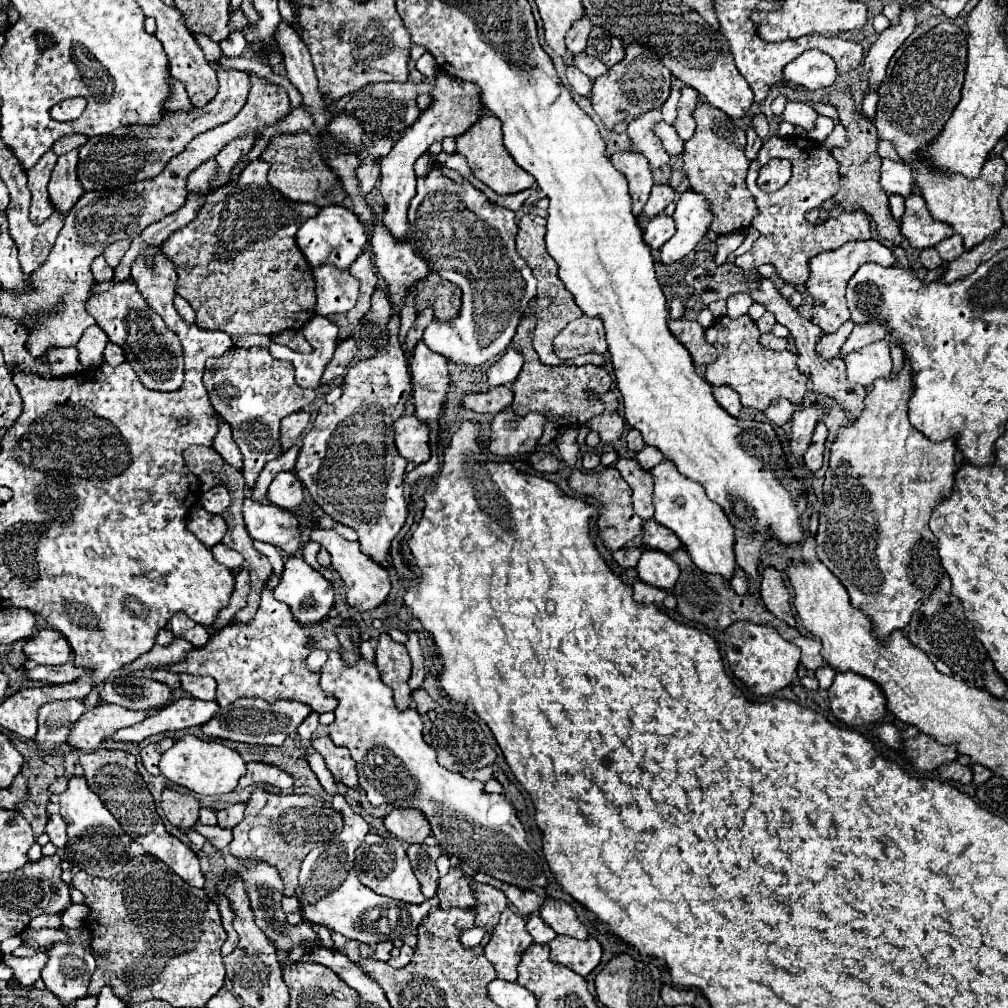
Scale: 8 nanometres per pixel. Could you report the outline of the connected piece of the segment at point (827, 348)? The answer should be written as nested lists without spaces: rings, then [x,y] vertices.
[[[847,321],[839,331],[835,333],[825,333],[821,339],[819,339],[819,353],[823,353],[823,359],[825,361],[831,361],[835,357],[839,357],[839,351],[845,343],[845,339],[849,337],[849,333],[853,331],[853,323]]]

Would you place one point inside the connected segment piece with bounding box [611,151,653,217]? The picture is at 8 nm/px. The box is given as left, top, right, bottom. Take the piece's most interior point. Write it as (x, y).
(636, 169)

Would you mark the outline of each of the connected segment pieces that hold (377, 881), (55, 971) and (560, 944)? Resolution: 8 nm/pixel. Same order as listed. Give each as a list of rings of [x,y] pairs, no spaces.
[[[369,833],[355,853],[355,871],[357,871],[359,881],[363,881],[363,885],[367,885],[379,895],[387,895],[391,899],[397,899],[403,903],[415,903],[415,905],[425,901],[419,889],[419,881],[415,879],[413,869],[409,865],[405,847],[395,837],[381,837],[381,835]]]
[[[81,927],[61,929],[71,937],[71,941],[61,941],[47,949],[49,961],[41,971],[41,979],[47,989],[67,1005],[87,993],[89,977],[95,971],[95,959],[87,949],[83,949],[83,945],[79,945]]]
[[[559,935],[551,943],[551,961],[569,967],[571,971],[587,977],[601,963],[601,945],[595,939],[579,941],[573,937]]]

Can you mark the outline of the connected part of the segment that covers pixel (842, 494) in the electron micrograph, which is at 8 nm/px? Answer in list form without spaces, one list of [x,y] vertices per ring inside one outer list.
[[[907,363],[895,381],[875,381],[865,399],[861,417],[841,429],[839,437],[831,443],[829,469],[823,483],[823,507],[819,511],[819,531],[815,537],[819,561],[823,561],[845,585],[851,605],[869,615],[873,637],[879,641],[885,641],[893,631],[903,629],[945,575],[935,535],[929,529],[929,519],[933,507],[951,495],[953,475],[957,471],[957,447],[953,439],[931,443],[923,433],[911,427],[907,417],[911,389],[913,383]]]

